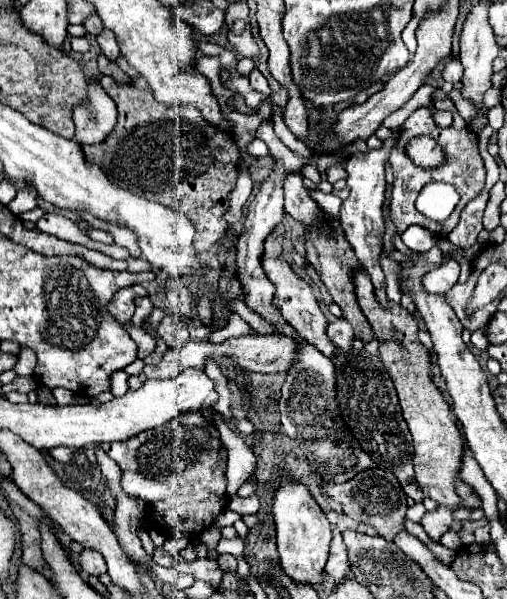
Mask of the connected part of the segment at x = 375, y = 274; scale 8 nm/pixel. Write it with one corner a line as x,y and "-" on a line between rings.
402,127
392,131
392,137
382,141
382,147
370,149
368,153
356,153
348,159
348,163
346,163
348,179
346,181
348,181
350,195
348,195
346,201
342,201
342,209
340,209
340,225
344,229
344,235
346,235
348,243
354,247
358,261
362,263
362,267
372,277
376,297
384,307
388,303
386,281
384,281
384,273
382,273
382,267
380,267
380,261
378,261
378,257
382,253
382,235
384,235
382,203
384,203
384,189
386,189
386,161
390,159
392,151
396,149
400,133
402,133

